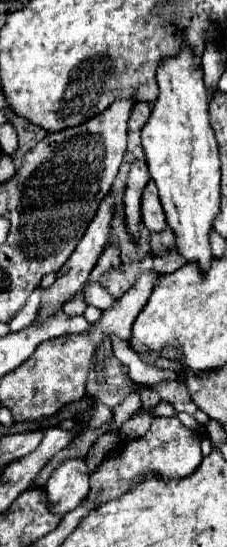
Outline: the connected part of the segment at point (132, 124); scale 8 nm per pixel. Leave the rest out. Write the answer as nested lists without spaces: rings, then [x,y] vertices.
[[[136,103],[130,111],[130,119],[128,119],[128,131],[140,131],[144,127],[144,123],[150,117],[150,107],[148,103]]]

